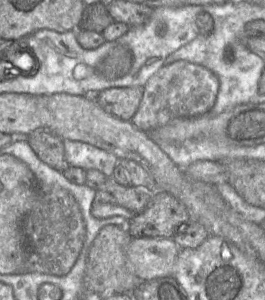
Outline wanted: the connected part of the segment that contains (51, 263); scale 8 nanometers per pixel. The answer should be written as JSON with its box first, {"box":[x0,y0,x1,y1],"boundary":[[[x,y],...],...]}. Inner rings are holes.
{"box":[21,182,86,276],"boundary":[[[36,182],[21,218],[26,242],[26,271],[64,276],[72,269],[83,248],[86,227],[73,195],[57,186]]]}

